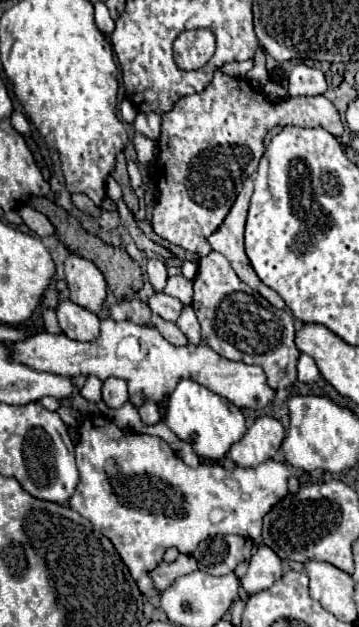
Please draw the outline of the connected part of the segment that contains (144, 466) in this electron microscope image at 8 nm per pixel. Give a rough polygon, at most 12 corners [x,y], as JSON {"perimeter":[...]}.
{"perimeter":[[87,418],[69,508],[145,596],[169,546],[239,534],[291,476],[187,466],[157,436]]}

